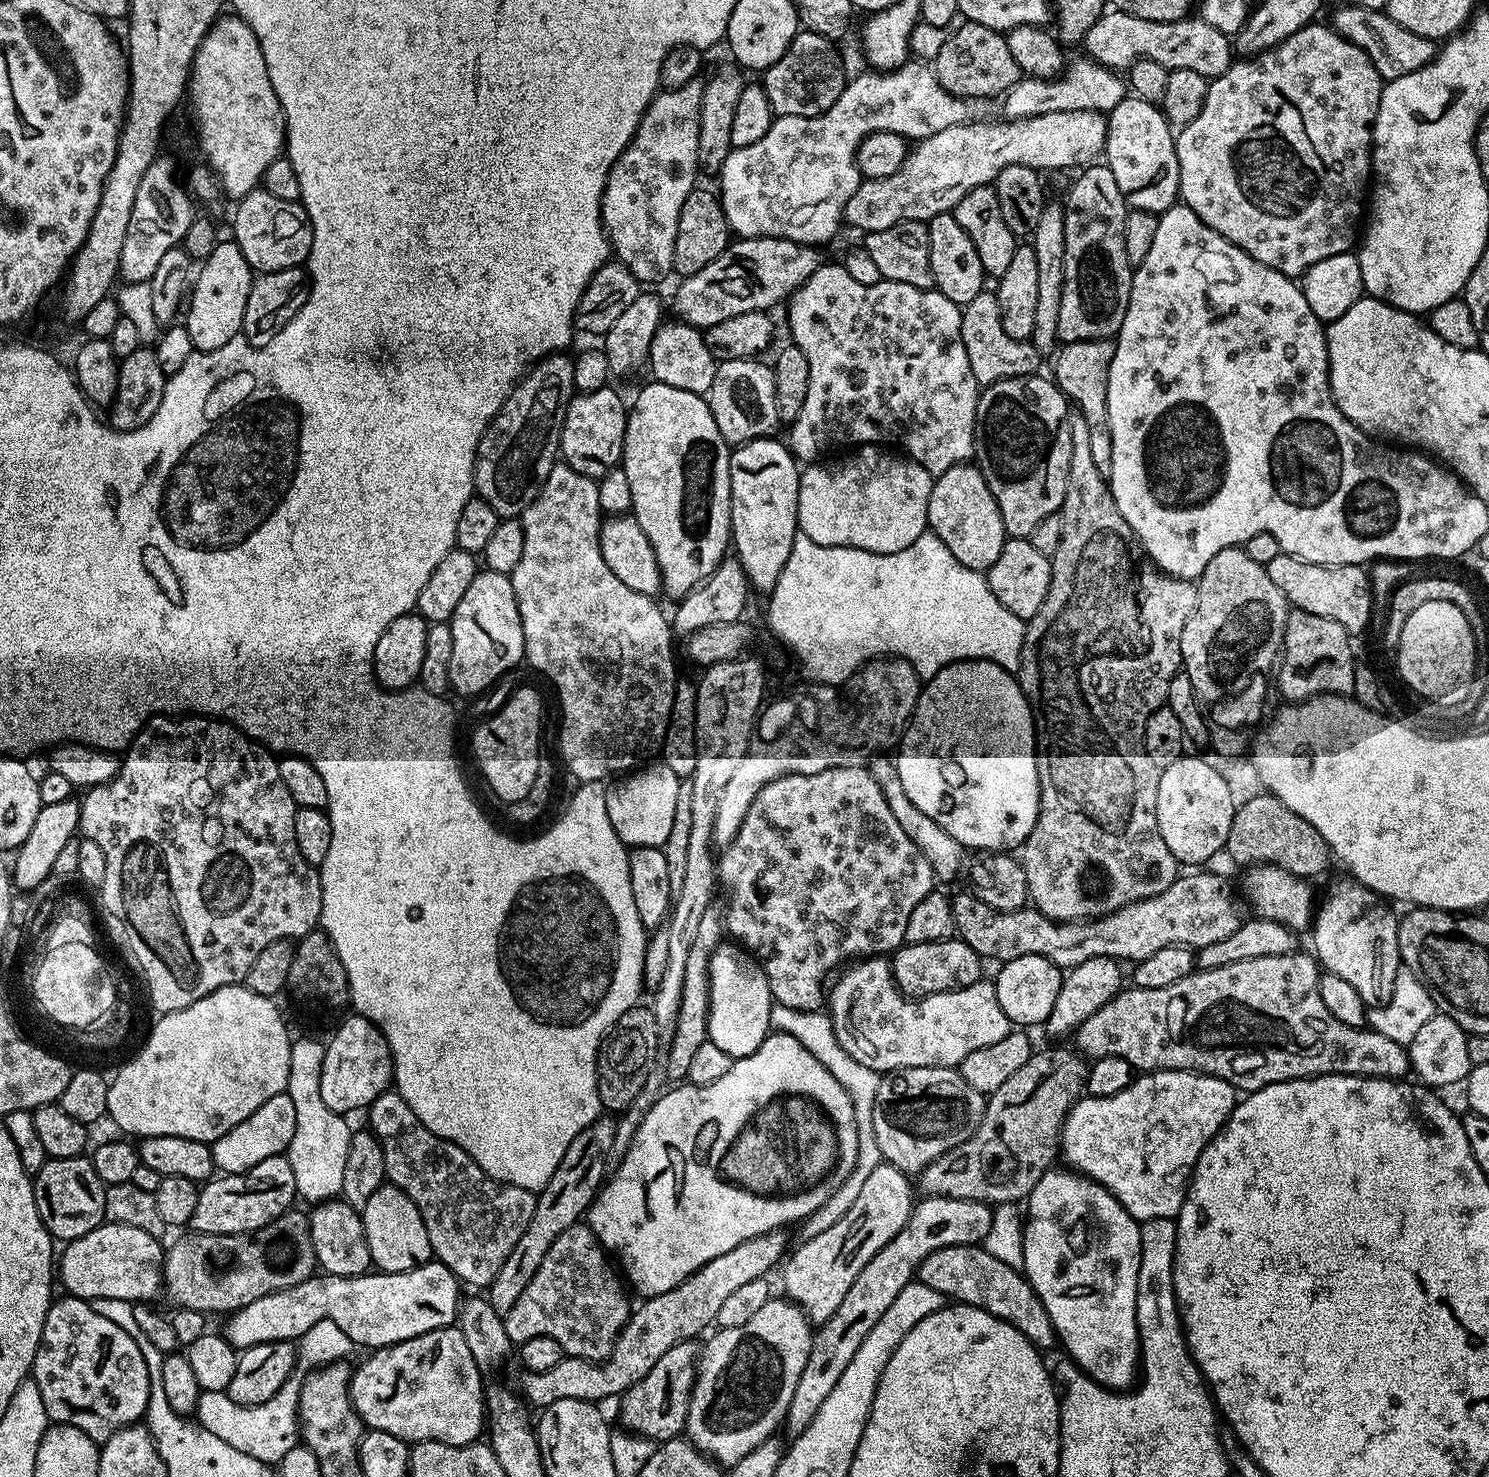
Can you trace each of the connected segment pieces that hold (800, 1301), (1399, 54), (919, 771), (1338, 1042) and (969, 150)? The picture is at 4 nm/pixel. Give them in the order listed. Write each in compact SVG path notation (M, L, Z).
M880 1163L863 1183L862 1191L846 1216L838 1218L838 1222L822 1230L822 1234L807 1237L804 1245L787 1257L783 1265L783 1295L798 1305L813 1325L828 1321L830 1314L838 1310L842 1298L846 1298L850 1286L854 1286L854 1278L862 1274L862 1266L906 1226L914 1203L914 1184L908 1180L911 1180L909 1173L898 1170L893 1164Z
M1341 3L1341 8L1330 19L1330 26L1343 40L1348 40L1364 51L1366 58L1374 62L1381 80L1385 82L1394 78L1406 78L1406 74L1422 70L1422 66L1429 64L1438 51L1437 41L1414 34L1412 30L1406 30L1406 26L1398 26L1398 22L1394 22L1387 11L1378 8Z
M956 660L953 664L938 670L934 678L927 680L921 687L916 708L912 711L912 720L908 723L904 739L900 741L894 759L898 778L902 778L902 790L906 790L910 802L914 802L914 806L918 806L922 814L934 818L934 822L938 822L938 826L942 826L942 830L946 830L950 838L958 838L958 842L963 844L965 849L981 848L979 851L984 854L1008 854L1024 845L1030 830L1034 830L1040 809L1040 779L1036 769L1036 725L1032 719L1032 707L1028 705L1028 699L1020 689L1019 679L993 660Z
M1297 950L1290 954L1270 954L1270 958L1246 958L1246 962L1230 962L1230 966L1218 966L1214 970L1205 972L1194 970L1186 978L1174 982L1174 986L1162 986L1162 990L1146 990L1135 986L1125 987L1102 1010L1090 1014L1082 1026L1078 1026L1074 1033L1075 1047L1085 1057L1095 1058L1098 1056L1113 1056L1114 1058L1126 1058L1133 1070L1139 1070L1144 1074L1153 1072L1204 1072L1207 1076L1222 1078L1230 1082L1241 1093L1247 1094L1257 1092L1274 1082L1286 1082L1287 1080L1298 1080L1305 1076L1363 1076L1374 1080L1400 1080L1407 1077L1410 1072L1409 1049L1398 1042L1390 1042L1382 1034L1373 1032L1367 1027L1355 1028L1346 1026L1326 1010L1326 1002L1322 1002L1320 993L1320 977L1322 969L1315 955Z
M1051 112L1038 114L1034 118L1021 120L1001 119L1000 124L993 122L977 122L975 124L959 124L946 130L938 130L938 134L930 134L930 138L919 141L904 159L904 165L890 178L861 179L858 190L850 194L850 202L844 207L845 225L857 228L860 234L886 230L886 226L894 226L903 220L932 220L938 214L951 212L960 199L970 190L983 184L991 185L1006 166L1030 166L1037 170L1044 168L1076 168L1099 161L1104 151L1104 143L1108 137L1108 121L1103 112Z

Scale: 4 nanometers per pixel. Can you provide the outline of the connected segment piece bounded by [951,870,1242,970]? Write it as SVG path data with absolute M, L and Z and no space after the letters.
M1192 870L1189 871L1192 872L1189 876L1177 875L1176 880L1170 886L1166 886L1166 890L1162 890L1162 894L1154 894L1154 898L1142 898L1096 920L1051 920L1046 918L1046 914L1031 906L1013 912L1003 912L994 910L994 906L982 902L975 891L960 892L951 897L954 932L970 946L970 950L977 952L985 961L1003 962L1038 954L1057 964L1061 970L1082 966L1082 962L1090 962L1090 958L1099 956L1111 956L1113 960L1121 962L1139 962L1150 958L1150 954L1163 950L1165 946L1184 944L1187 948L1198 950L1202 946L1211 946L1213 942L1222 942L1222 938L1230 938L1230 934L1234 934L1234 930L1238 930L1242 922L1240 908L1232 901L1232 892L1228 889L1227 882L1212 872L1204 871L1208 870Z

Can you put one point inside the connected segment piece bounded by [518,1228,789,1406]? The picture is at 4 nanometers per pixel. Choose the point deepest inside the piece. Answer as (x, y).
(665, 1320)

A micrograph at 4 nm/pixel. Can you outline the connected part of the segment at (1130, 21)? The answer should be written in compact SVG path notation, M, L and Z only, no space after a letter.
M1108 10L1090 26L1082 48L1088 51L1087 59L1113 70L1127 70L1139 60L1153 60L1169 70L1194 70L1194 74L1215 78L1234 63L1233 41L1199 18L1146 22L1146 18L1134 18L1134 14Z

